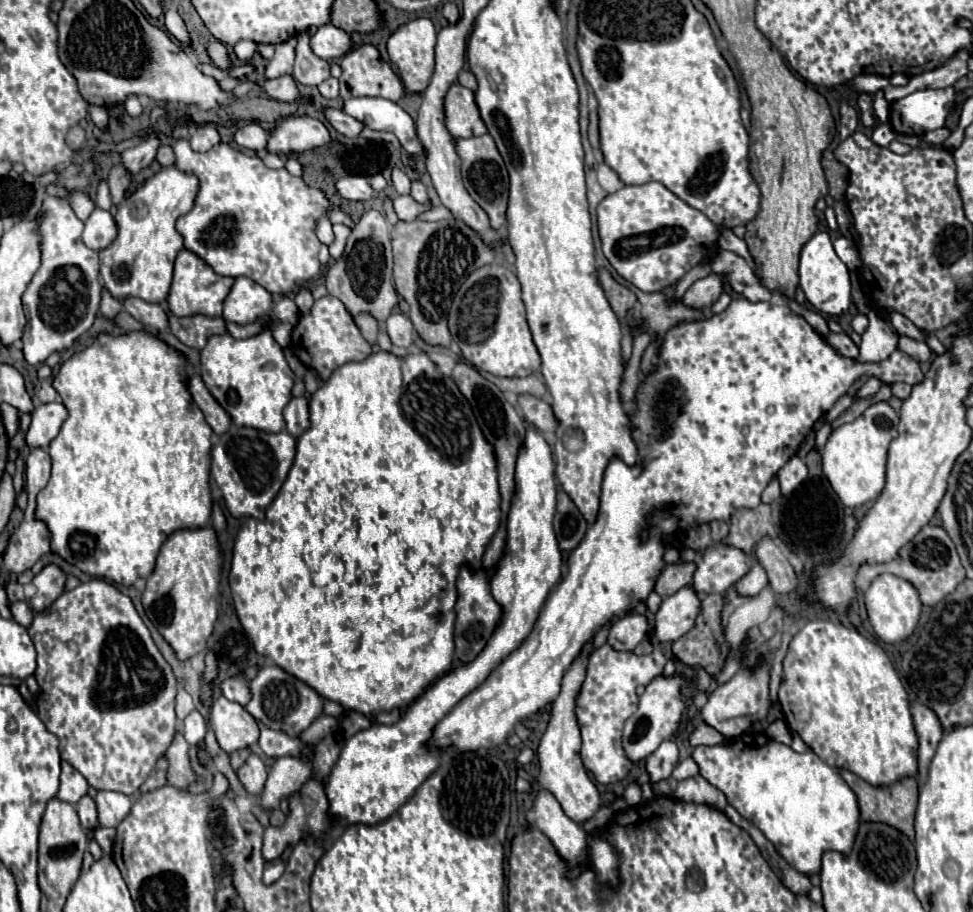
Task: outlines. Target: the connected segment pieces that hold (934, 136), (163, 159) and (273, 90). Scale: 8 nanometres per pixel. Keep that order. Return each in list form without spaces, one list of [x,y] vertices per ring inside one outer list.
[[[941,127],[941,129],[935,129],[935,131],[927,131],[921,139],[923,139],[925,143],[929,143],[929,145],[941,145],[947,137],[949,137],[949,129]]]
[[[161,145],[161,147],[159,147],[159,151],[157,151],[157,161],[159,161],[163,167],[175,165],[175,153],[173,153],[171,145]]]
[[[283,75],[283,77],[271,79],[271,81],[261,81],[261,83],[265,87],[265,93],[271,99],[277,99],[283,103],[301,103],[303,101],[303,95],[299,93],[299,89],[295,85],[293,75]]]

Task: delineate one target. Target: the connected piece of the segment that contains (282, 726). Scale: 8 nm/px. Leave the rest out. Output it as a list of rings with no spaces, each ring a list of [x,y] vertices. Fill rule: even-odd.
[[[277,665],[261,667],[257,677],[251,681],[251,693],[253,693],[253,699],[245,709],[255,719],[261,719],[269,729],[283,731],[289,737],[297,737],[323,713],[323,697],[313,687],[285,673]]]

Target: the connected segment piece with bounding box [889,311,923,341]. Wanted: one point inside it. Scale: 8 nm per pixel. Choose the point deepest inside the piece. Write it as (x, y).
(904, 327)

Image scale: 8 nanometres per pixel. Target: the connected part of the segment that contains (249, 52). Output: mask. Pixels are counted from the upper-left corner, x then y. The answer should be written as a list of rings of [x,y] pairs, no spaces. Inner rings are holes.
[[[241,41],[235,45],[235,55],[239,57],[239,59],[243,59],[243,61],[250,60],[254,53],[256,52],[257,44],[252,41]]]

